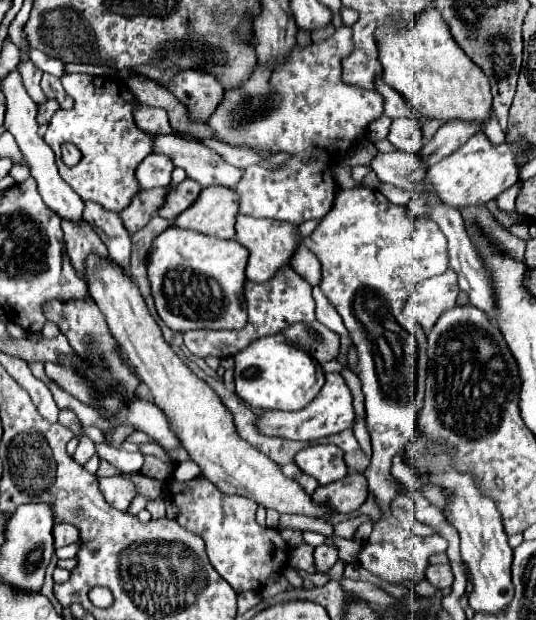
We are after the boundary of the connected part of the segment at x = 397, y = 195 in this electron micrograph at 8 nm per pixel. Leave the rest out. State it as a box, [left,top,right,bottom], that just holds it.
[377,183,411,206]

